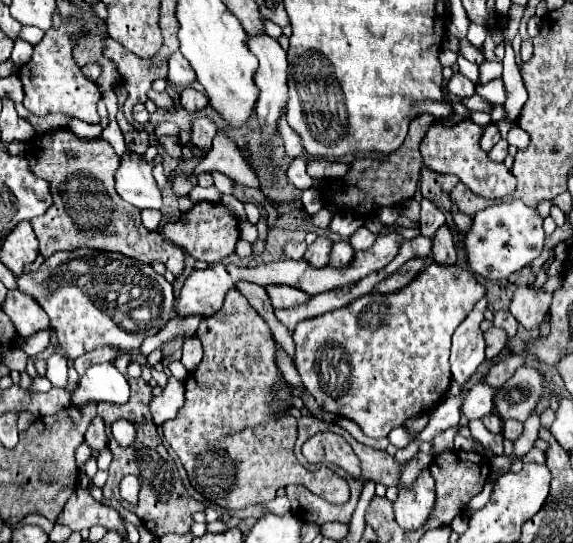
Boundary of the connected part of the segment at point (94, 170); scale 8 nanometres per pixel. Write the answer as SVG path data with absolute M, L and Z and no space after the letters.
M62 129L60 133L64 133L64 145L56 145L54 149L42 147L44 137L36 137L34 147L26 155L30 171L36 177L46 179L52 197L60 201L54 203L42 217L30 221L40 241L40 255L50 257L58 251L74 251L80 247L96 251L116 251L144 263L162 261L174 275L180 275L184 269L184 251L164 239L160 233L148 231L140 223L138 209L130 203L124 203L124 199L116 195L114 175L116 167L120 167L120 157L110 147L110 143L78 143L76 137L68 137L70 133L66 129Z

